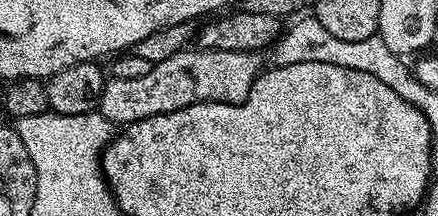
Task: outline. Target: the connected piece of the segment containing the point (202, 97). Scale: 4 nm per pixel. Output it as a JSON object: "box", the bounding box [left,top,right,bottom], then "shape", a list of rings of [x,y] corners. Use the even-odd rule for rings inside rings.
{"box":[99,49,263,125],"shape":[[[186,49],[177,51],[167,61],[153,64],[151,73],[144,77],[131,77],[127,81],[106,78],[99,108],[103,117],[114,125],[128,125],[163,113],[175,113],[175,109],[190,107],[196,103],[241,103],[251,93],[253,82],[263,70],[260,54],[223,53]]]}

